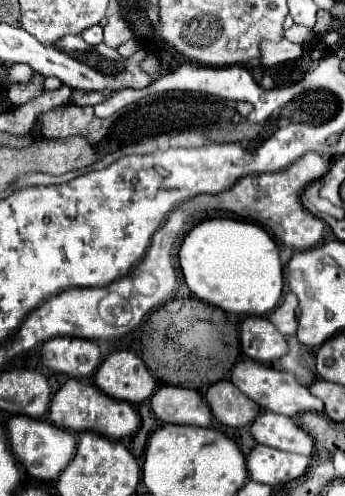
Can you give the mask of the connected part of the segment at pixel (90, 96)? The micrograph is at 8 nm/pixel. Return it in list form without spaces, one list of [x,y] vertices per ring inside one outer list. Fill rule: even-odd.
[[[72,91],[72,101],[74,105],[98,105],[100,101],[104,99],[104,95],[98,95],[98,93],[84,93],[84,91]]]

